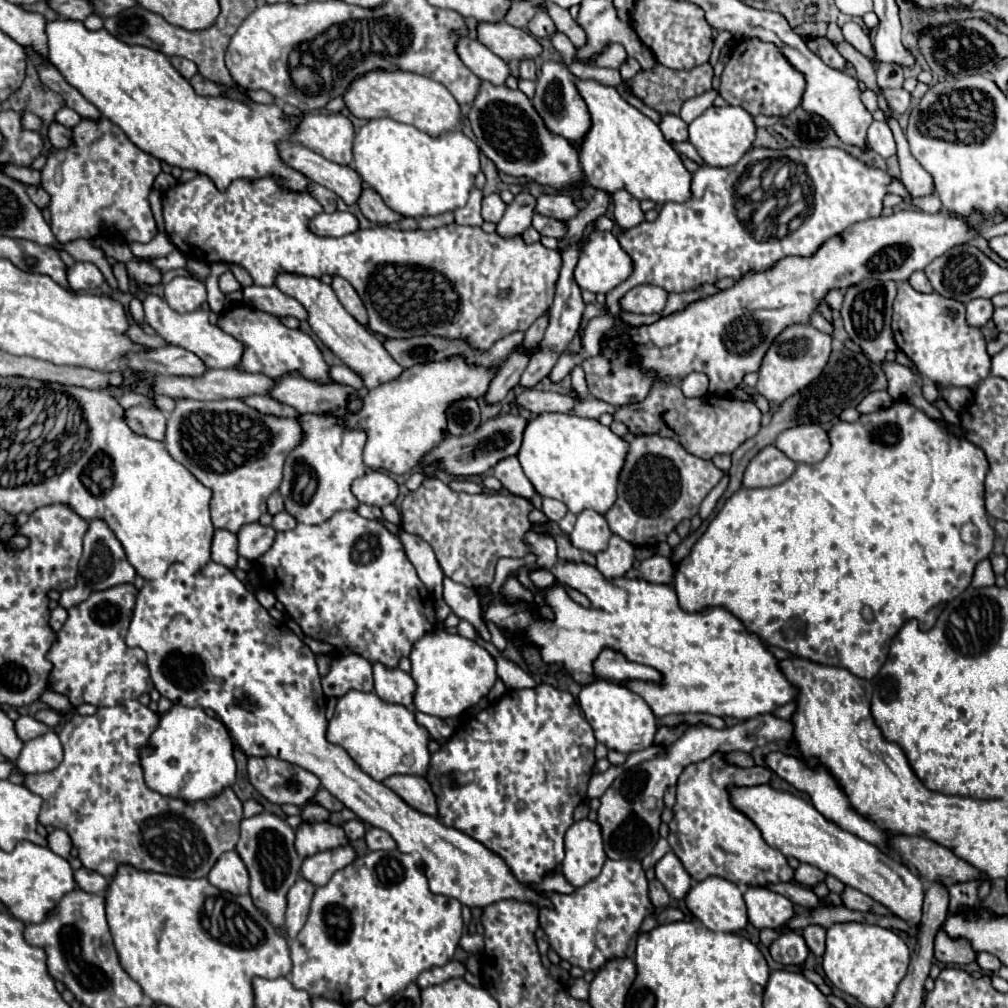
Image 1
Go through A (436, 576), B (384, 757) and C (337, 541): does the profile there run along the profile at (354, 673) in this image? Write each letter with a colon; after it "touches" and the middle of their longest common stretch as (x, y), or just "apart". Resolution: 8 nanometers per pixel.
A: apart
B: touches (355, 689)
C: touches (358, 655)

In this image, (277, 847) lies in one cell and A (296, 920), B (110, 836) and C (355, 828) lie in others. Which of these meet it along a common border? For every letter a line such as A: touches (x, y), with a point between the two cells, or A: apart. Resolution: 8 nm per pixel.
A: touches (286, 906)
B: touches (239, 833)
C: apart

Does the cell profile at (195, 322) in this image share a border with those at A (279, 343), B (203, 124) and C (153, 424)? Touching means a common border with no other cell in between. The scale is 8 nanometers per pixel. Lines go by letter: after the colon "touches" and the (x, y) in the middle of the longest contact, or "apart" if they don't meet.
A: touches (236, 339)
B: apart
C: apart

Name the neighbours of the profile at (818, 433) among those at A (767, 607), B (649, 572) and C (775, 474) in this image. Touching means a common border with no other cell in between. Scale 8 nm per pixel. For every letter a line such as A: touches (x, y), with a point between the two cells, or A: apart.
A: touches (822, 458)
B: apart
C: touches (784, 453)

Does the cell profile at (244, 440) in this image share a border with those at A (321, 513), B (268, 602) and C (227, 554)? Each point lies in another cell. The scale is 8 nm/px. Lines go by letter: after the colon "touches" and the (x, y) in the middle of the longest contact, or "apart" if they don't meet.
A: touches (290, 451)
B: apart
C: touches (226, 529)

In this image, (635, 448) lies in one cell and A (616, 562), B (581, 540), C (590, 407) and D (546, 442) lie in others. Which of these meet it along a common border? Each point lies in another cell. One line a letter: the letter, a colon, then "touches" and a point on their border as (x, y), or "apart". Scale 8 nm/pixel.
A: touches (623, 539)
B: touches (608, 524)
C: apart
D: touches (618, 479)

